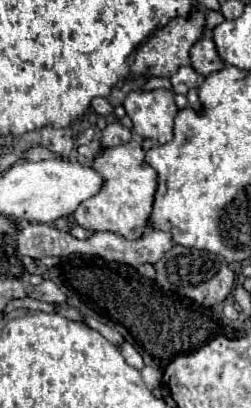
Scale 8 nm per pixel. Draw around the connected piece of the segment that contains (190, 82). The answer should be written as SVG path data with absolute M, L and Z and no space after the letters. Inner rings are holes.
M183 66L181 70L177 70L177 72L171 76L173 92L175 92L175 94L187 94L187 90L199 86L197 78L199 78L199 74L197 74L191 66Z

